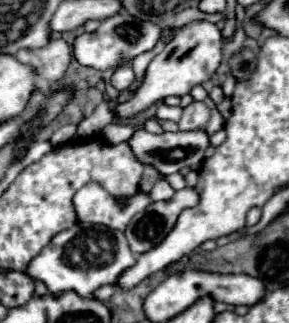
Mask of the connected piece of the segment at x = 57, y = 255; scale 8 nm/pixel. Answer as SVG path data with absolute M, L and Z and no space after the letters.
M76 224L68 230L58 232L42 252L30 262L28 274L36 280L42 280L50 294L62 294L66 290L76 290L82 296L90 296L104 284L116 282L124 270L136 264L124 232L112 230L100 224Z

